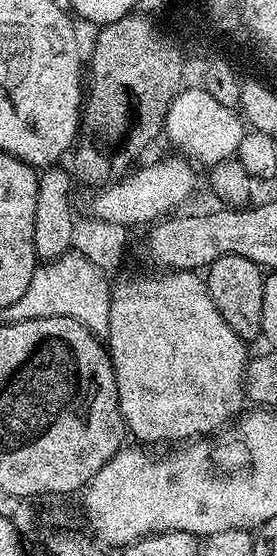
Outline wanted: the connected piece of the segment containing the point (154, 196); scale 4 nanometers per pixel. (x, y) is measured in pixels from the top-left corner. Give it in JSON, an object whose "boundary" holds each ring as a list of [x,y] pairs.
{"boundary":[[[176,153],[172,154],[174,155],[168,155],[157,163],[148,163],[145,167],[137,166],[123,178],[107,186],[101,186],[92,199],[91,214],[102,221],[113,222],[114,225],[132,229],[135,223],[149,222],[148,224],[151,224],[183,208],[180,206],[191,197],[192,190],[196,187],[196,175],[192,172],[193,164],[187,158]]]}

